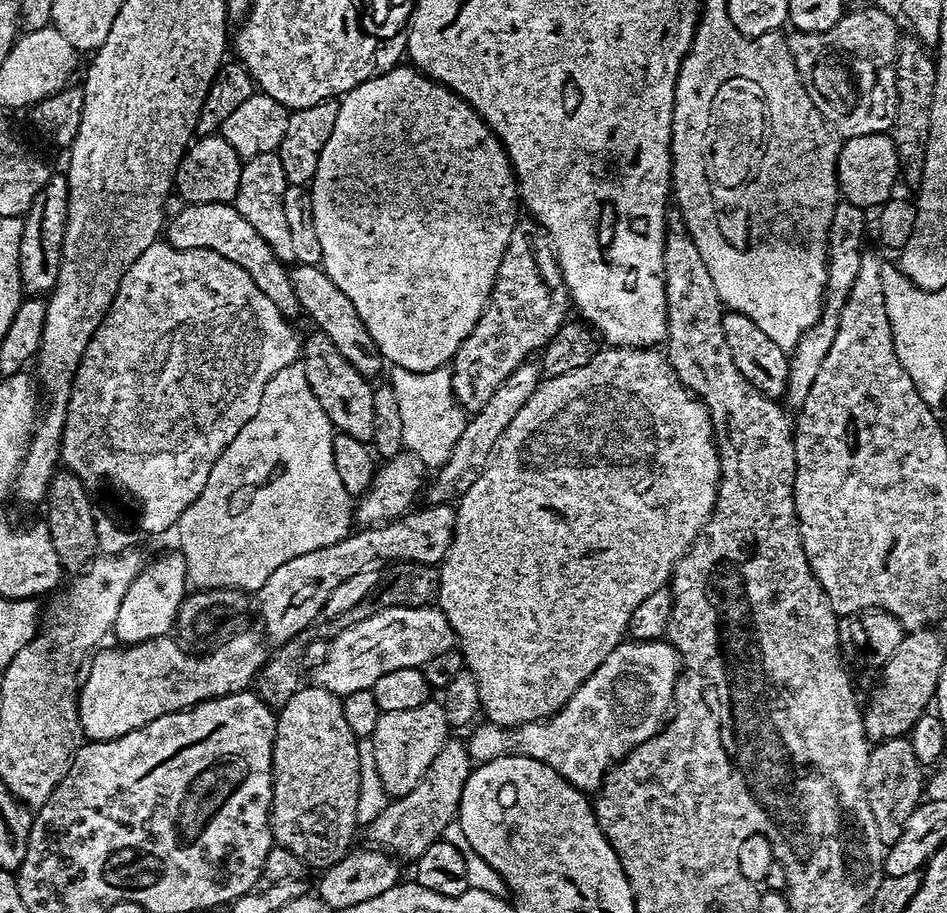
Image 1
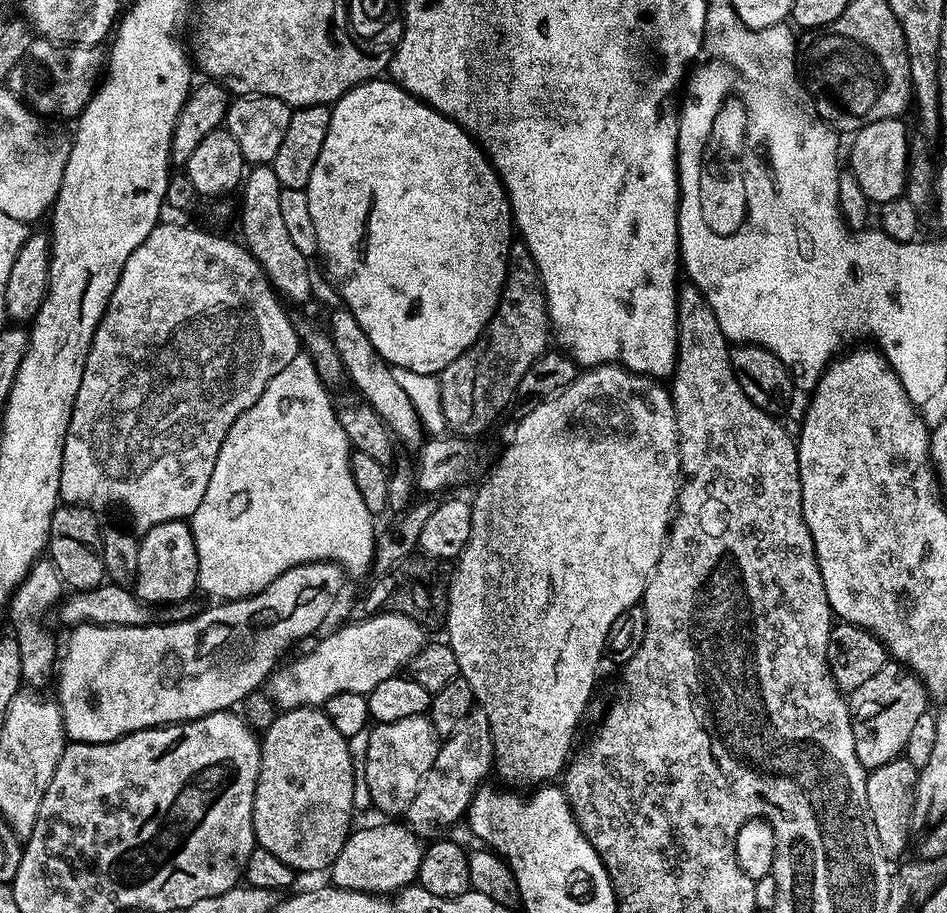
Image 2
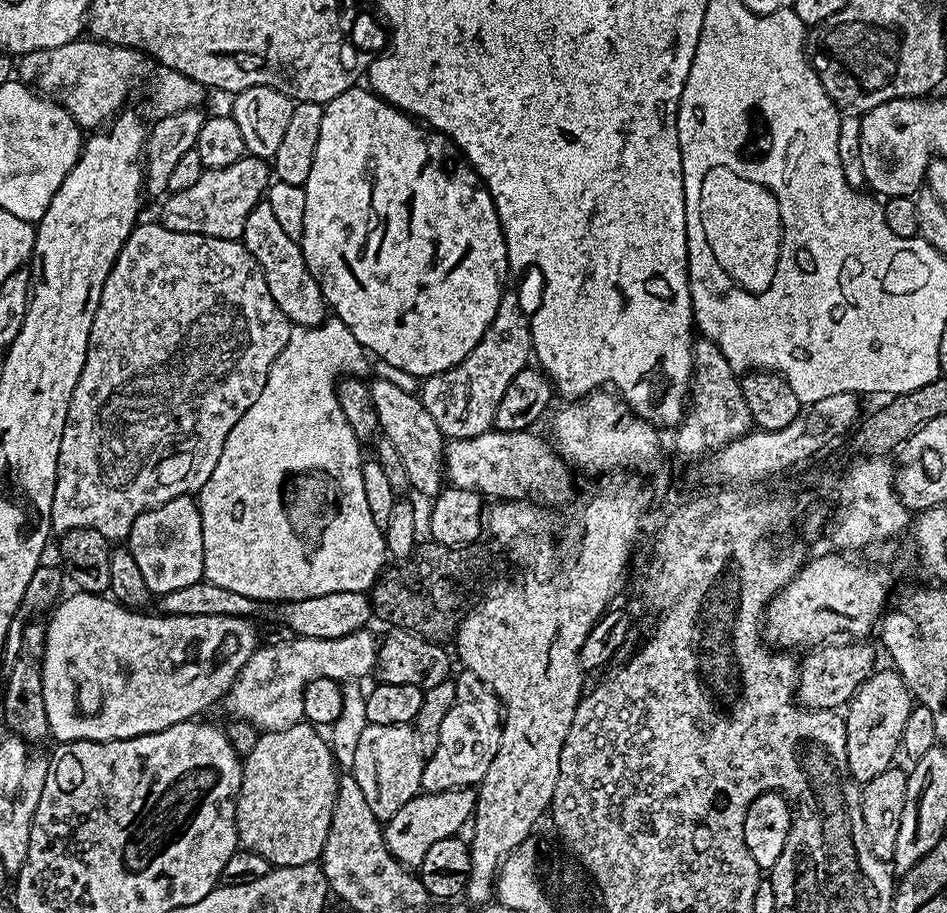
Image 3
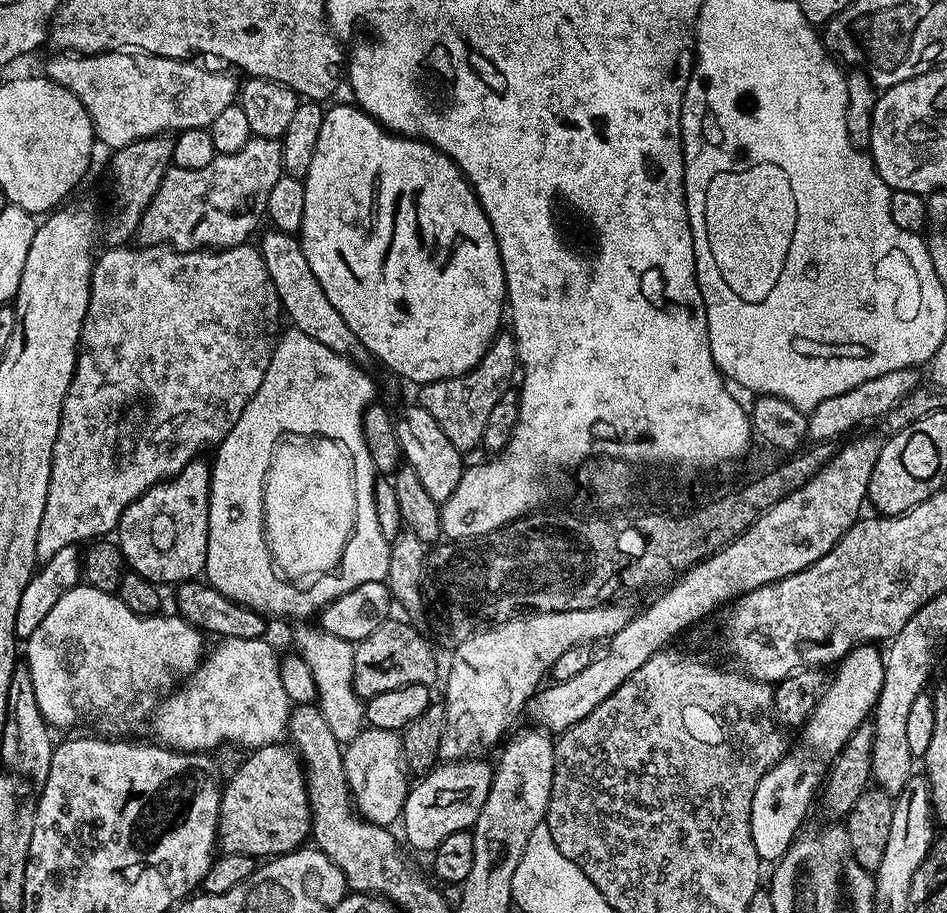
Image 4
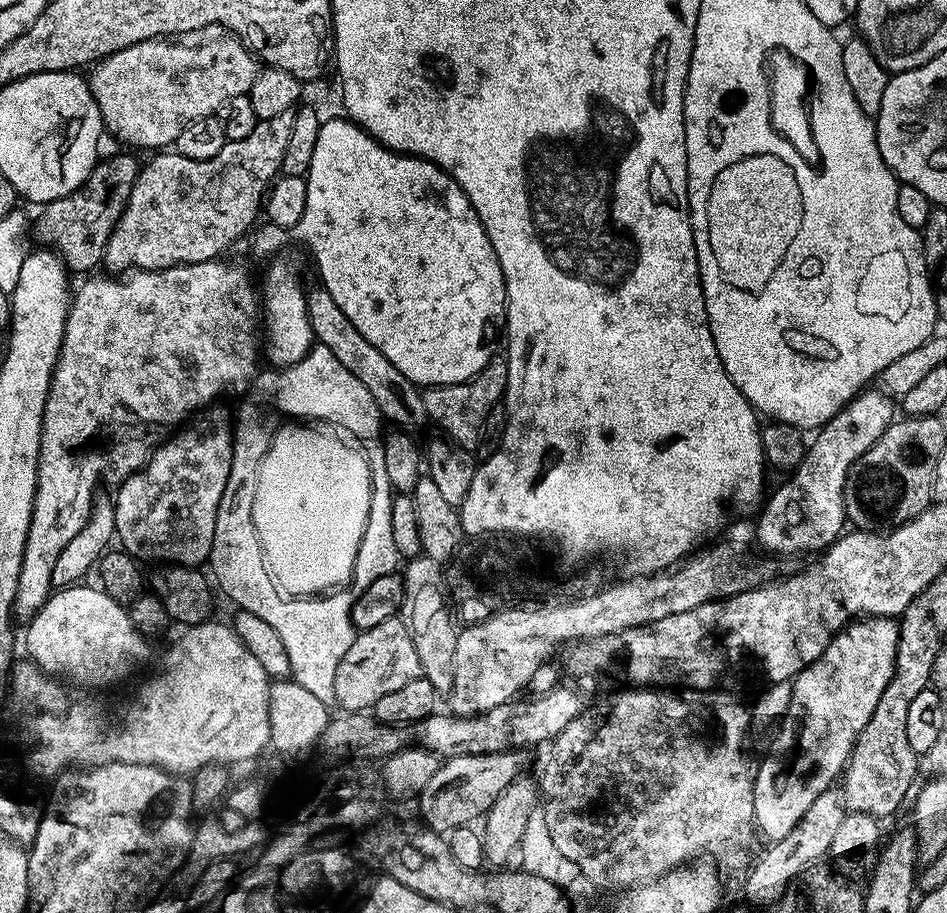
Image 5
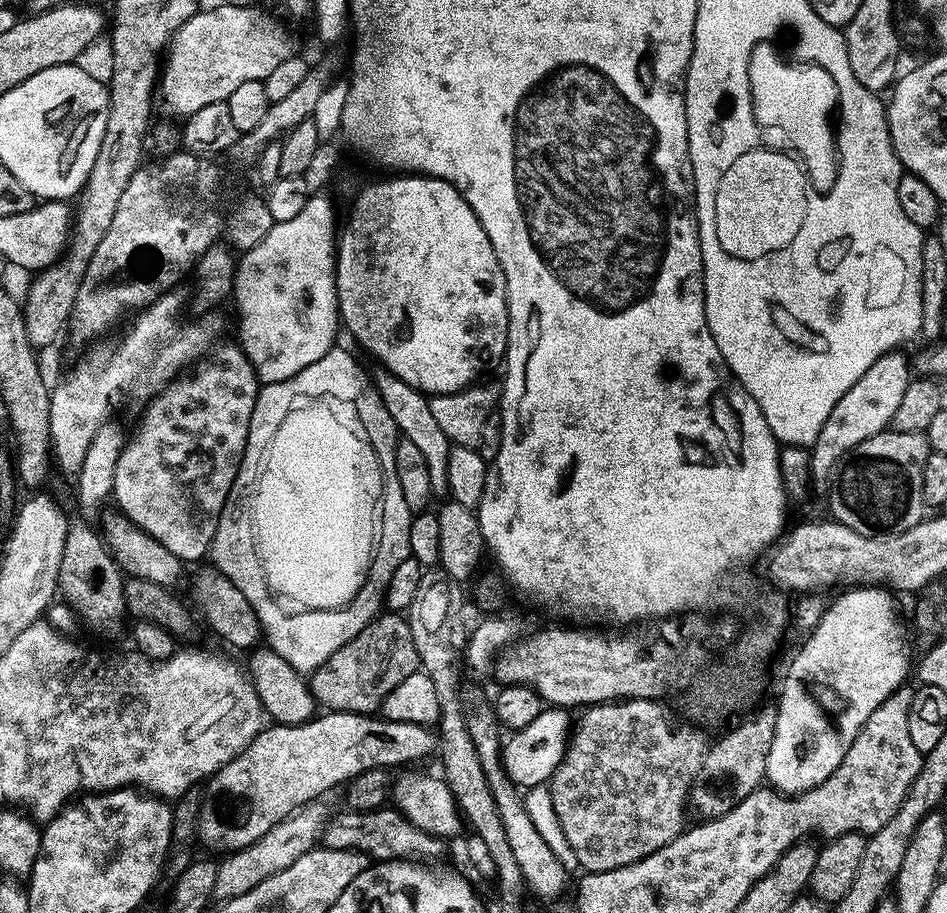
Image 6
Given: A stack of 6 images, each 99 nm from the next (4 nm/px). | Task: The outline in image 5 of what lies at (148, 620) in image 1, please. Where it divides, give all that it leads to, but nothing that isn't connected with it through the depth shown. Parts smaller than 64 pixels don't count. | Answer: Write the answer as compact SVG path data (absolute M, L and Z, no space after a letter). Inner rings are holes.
M220 406L213 407L163 441L144 467L118 485L114 492L116 535L123 551L137 561L160 560L156 562L164 566L200 566L211 557L218 502L222 502L222 490L226 490L226 478L230 478L233 431L230 416Z

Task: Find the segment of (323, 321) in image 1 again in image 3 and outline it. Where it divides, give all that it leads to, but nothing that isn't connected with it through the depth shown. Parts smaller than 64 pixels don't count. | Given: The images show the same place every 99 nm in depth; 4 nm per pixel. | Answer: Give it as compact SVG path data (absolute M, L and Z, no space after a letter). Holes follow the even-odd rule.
M376 378L371 381L374 406L378 410L378 422L383 439L391 442L402 457L402 463L406 470L408 487L414 493L427 498L435 498L440 495L445 487L444 472L444 447L446 438L442 430L430 418L426 406L422 406L419 395L416 392L402 390L402 386L394 386L394 382Z

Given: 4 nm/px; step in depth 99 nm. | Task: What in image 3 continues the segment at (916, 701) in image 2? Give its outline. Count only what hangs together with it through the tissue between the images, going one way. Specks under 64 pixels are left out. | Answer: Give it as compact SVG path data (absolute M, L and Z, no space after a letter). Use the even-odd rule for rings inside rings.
M891 667L873 671L867 682L856 691L846 705L846 762L857 784L863 786L870 778L878 778L882 770L893 767L892 760L901 751L902 726L914 707L912 693L906 682Z

